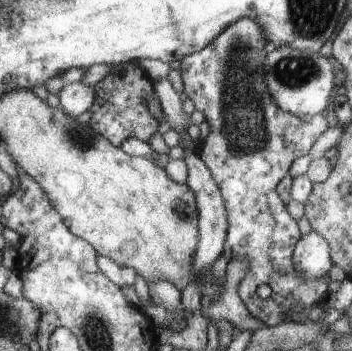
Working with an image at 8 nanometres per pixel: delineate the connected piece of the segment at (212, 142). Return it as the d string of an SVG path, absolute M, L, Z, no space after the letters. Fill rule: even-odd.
M243 17L233 26L229 26L209 46L195 54L185 56L181 62L181 70L176 77L179 79L179 84L185 88L185 94L193 101L195 109L203 114L204 121L209 124L210 131L202 143L200 157L211 170L213 178L226 200L228 234L224 255L228 260L245 258L248 262L246 275L238 285L238 296L255 320L261 322L262 325L275 326L284 320L297 322L293 318L293 314L297 314L297 312L303 312L308 316L309 308L313 304L324 303L330 293L330 278L305 280L295 270L295 247L303 235L299 230L299 222L287 212L287 206L277 192L277 186L281 179L289 174L291 164L297 158L305 156L313 148L313 142L317 142L319 136L327 132L329 120L325 117L325 113L319 113L306 123L296 114L285 112L277 106L273 95L269 92L269 86L265 84L265 76L263 76L265 60L270 51L269 40L265 36L265 31L261 30L259 22L255 22L253 18ZM261 286L269 286L272 289L269 297L261 298L259 296L257 290Z

